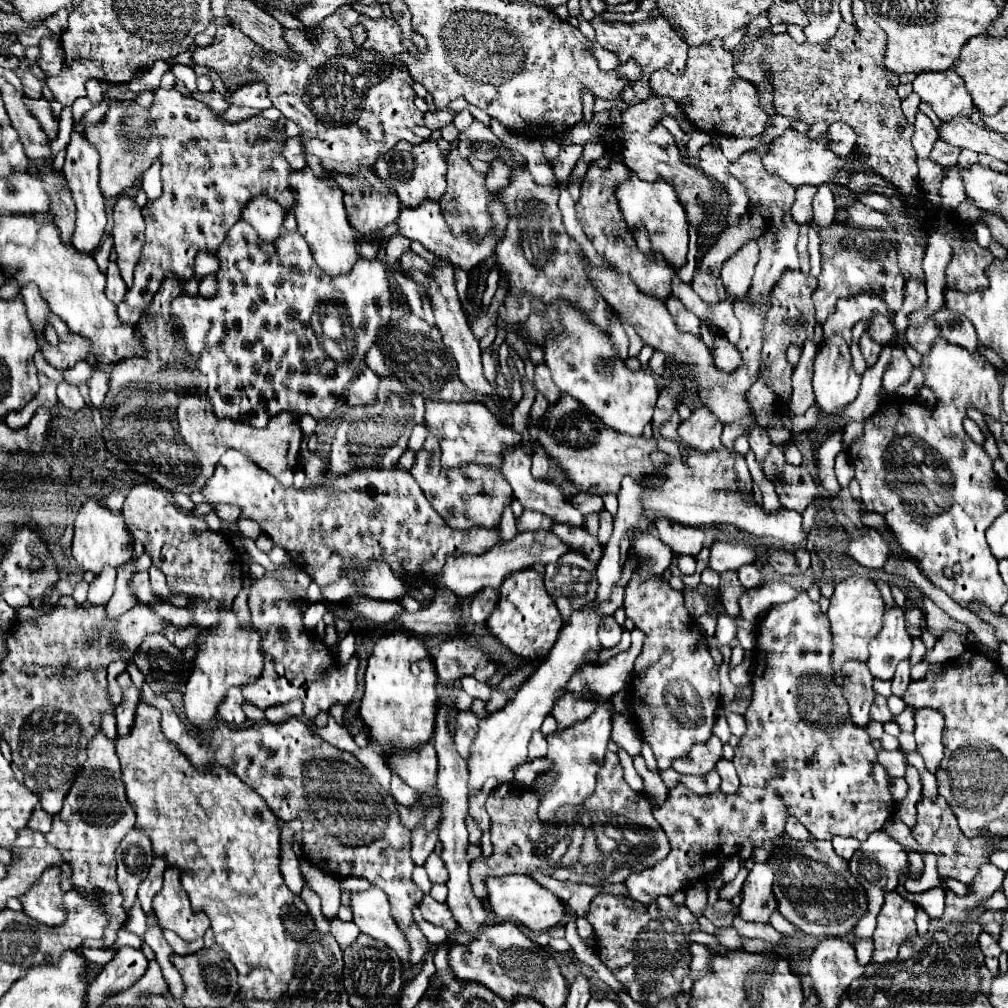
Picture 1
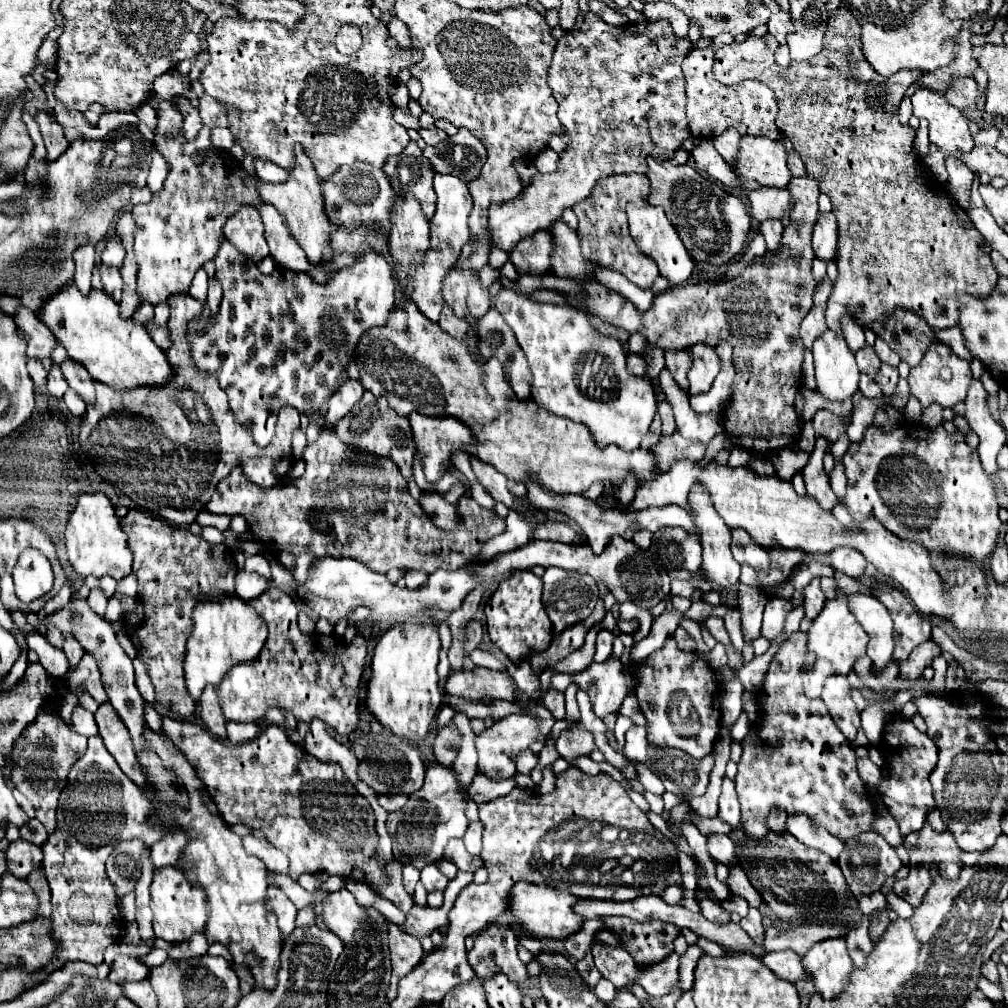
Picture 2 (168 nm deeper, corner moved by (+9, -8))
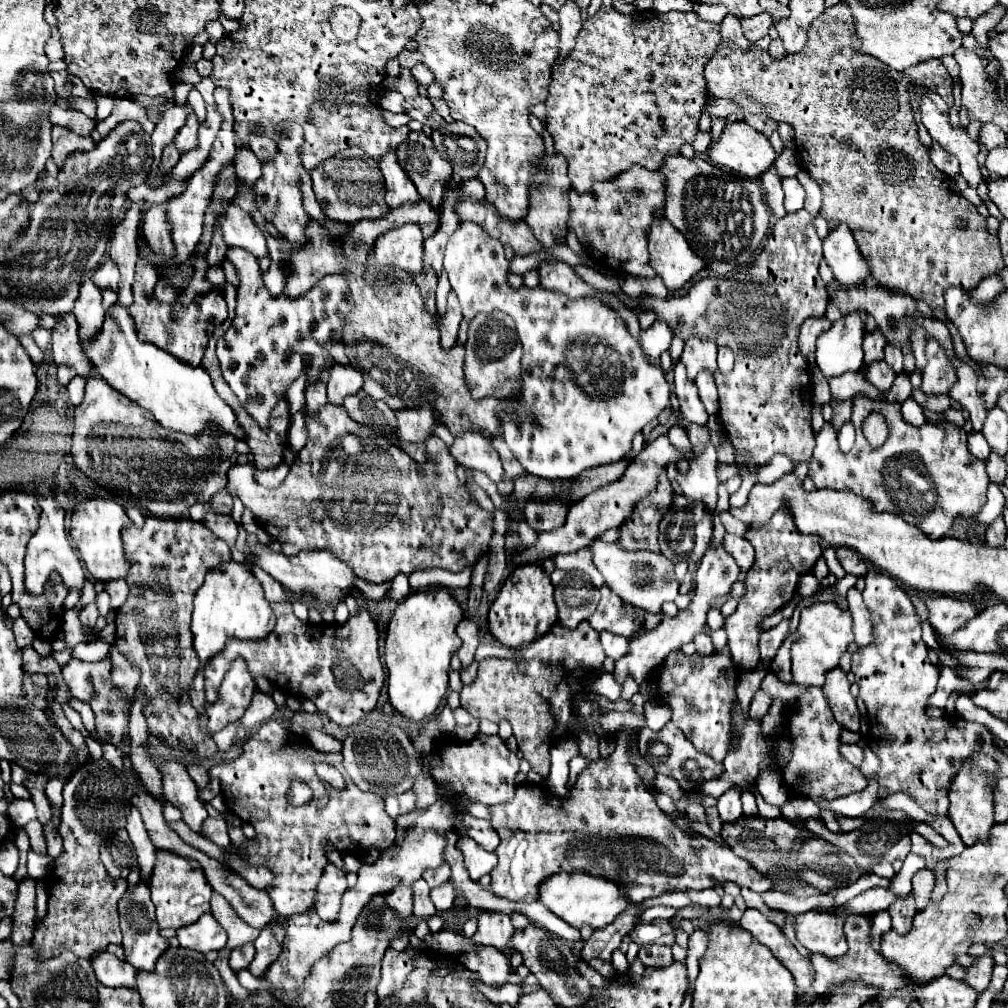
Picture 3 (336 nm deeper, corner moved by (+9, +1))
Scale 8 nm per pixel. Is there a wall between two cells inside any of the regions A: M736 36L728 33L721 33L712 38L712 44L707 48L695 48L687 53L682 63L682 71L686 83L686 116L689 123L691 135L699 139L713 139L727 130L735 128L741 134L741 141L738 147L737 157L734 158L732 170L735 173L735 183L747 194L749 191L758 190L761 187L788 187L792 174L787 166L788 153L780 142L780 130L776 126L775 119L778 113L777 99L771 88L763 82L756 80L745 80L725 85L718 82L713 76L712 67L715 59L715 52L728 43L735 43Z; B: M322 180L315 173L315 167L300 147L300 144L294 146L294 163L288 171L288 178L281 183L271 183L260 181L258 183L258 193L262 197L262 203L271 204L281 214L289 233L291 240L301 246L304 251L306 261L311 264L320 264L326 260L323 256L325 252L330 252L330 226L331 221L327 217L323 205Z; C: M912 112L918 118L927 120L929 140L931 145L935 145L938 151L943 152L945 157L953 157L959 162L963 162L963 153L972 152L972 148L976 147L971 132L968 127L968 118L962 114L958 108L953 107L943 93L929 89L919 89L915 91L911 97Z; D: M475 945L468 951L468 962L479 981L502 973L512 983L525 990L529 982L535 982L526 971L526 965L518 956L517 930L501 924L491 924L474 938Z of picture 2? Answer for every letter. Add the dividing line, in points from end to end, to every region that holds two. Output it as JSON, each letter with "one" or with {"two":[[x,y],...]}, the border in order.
{"A":{"two":[[741,137],[743,135],[764,135],[771,139],[779,140]]},"B":"one","C":"one","D":"one"}

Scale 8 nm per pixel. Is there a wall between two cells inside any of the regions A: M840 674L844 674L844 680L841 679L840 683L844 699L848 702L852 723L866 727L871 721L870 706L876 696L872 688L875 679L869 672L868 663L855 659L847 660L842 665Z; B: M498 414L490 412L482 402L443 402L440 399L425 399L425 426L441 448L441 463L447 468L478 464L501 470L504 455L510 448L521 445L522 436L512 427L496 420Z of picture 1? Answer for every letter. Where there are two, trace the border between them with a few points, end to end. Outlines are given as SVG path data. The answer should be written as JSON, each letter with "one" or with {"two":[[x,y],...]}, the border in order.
{"A":"one","B":"one"}

